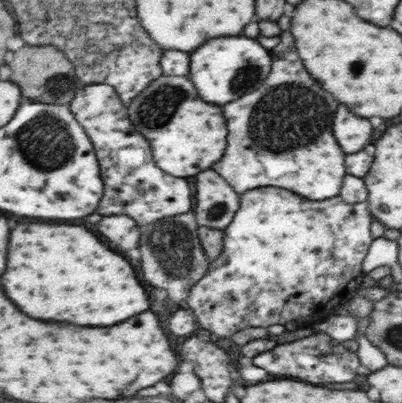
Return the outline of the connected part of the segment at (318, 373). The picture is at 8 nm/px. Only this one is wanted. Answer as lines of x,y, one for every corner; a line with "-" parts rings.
315,331
315,335
311,337
303,337
285,345
277,345
271,351
259,353
257,357
253,357
253,365
265,369
271,375
279,375
279,377
295,377
301,379
305,383
347,383
355,377
359,361
355,351
347,351
343,347
343,343
337,343
333,339
329,339
327,335

